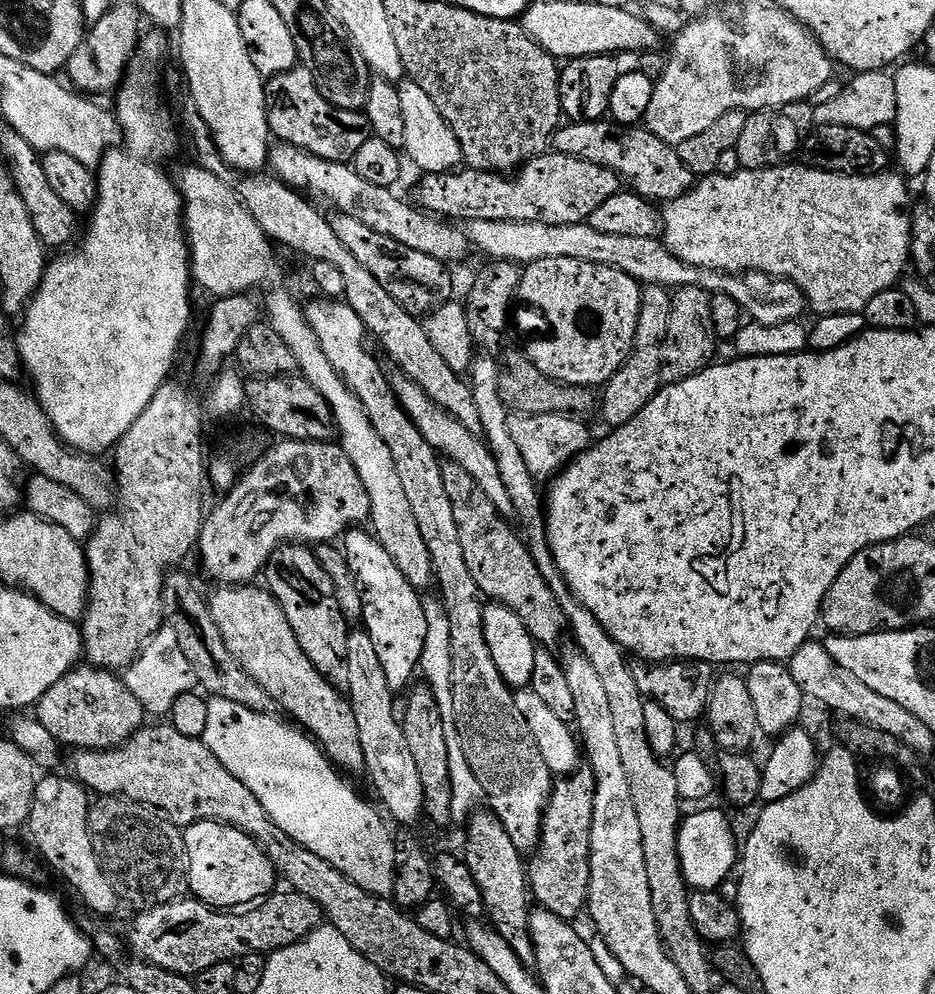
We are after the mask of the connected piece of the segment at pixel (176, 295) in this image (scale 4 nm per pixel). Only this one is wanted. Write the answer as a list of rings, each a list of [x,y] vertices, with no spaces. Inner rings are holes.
[[[156,31],[143,33],[115,97],[116,123],[128,133],[122,136],[124,148],[109,148],[100,162],[96,202],[90,212],[92,221],[87,221],[83,233],[84,245],[57,255],[60,257],[45,267],[44,281],[22,313],[24,329],[14,336],[23,371],[36,383],[36,399],[61,440],[77,452],[104,454],[107,448],[115,449],[126,430],[138,422],[138,414],[150,406],[150,398],[171,377],[176,351],[192,320],[194,269],[184,227],[184,197],[177,181],[156,164],[180,148],[176,124],[159,92],[159,64],[168,52],[168,40],[163,31]]]

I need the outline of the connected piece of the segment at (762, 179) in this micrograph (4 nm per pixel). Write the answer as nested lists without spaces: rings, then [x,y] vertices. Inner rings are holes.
[[[781,166],[779,168],[759,168],[753,172],[741,170],[733,176],[719,176],[713,174],[703,177],[682,198],[667,201],[662,208],[662,239],[664,245],[676,255],[679,260],[696,268],[709,268],[715,272],[729,274],[743,274],[745,272],[764,272],[767,276],[785,278],[795,281],[796,285],[804,291],[804,298],[809,309],[816,311],[817,317],[830,314],[846,314],[847,312],[863,313],[869,302],[882,290],[895,288],[901,283],[900,275],[904,267],[909,267],[910,253],[912,251],[912,196],[908,193],[908,184],[903,175],[895,176],[892,170],[885,170],[875,174],[853,176],[839,172],[825,172],[822,168],[809,168],[799,166]]]

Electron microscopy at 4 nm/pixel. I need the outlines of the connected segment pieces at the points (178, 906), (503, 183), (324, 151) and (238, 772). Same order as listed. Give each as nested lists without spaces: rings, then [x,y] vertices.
[[[273,891],[247,910],[217,910],[212,905],[205,904],[203,900],[195,898],[171,900],[169,904],[159,904],[156,908],[141,911],[137,915],[140,917],[133,922],[132,929],[129,930],[128,936],[126,935],[126,940],[131,951],[133,948],[136,951],[133,953],[139,959],[147,960],[150,964],[162,966],[164,970],[177,972],[189,978],[194,978],[202,970],[223,960],[235,962],[241,956],[251,952],[271,954],[279,948],[305,940],[315,928],[321,927],[322,924],[322,913],[318,902],[314,902],[314,898],[306,898],[306,894],[301,892],[280,891]]]
[[[555,150],[535,156],[515,174],[484,172],[464,166],[451,172],[426,172],[419,178],[415,207],[456,222],[537,220],[550,226],[583,224],[591,221],[594,210],[598,210],[602,202],[622,191],[622,181],[611,169]]]
[[[307,66],[271,77],[265,83],[268,107],[268,130],[277,141],[293,144],[323,160],[348,164],[355,161],[358,150],[373,139],[368,113],[355,108],[339,108],[320,91],[316,75]]]
[[[212,698],[208,700],[208,709],[210,710],[210,722],[206,722],[206,734],[202,737],[205,746],[212,751],[214,758],[218,758],[218,762],[222,762],[222,766],[226,766],[226,770],[230,770],[230,774],[234,774],[234,778],[238,778],[238,782],[245,784],[255,794],[258,802],[266,809],[271,820],[286,835],[294,838],[300,845],[306,846],[311,853],[318,854],[324,861],[330,862],[344,876],[350,877],[356,885],[362,886],[368,893],[389,899],[392,896],[394,878],[396,877],[396,845],[394,843],[393,833],[388,833],[388,828],[380,821],[379,814],[339,776],[341,773],[330,763],[328,757],[324,754],[324,749],[320,747],[319,743],[313,737],[301,731],[299,727],[291,726],[292,728],[287,728],[282,721],[275,720],[272,714],[268,712],[255,712],[246,706],[240,706],[238,702]]]

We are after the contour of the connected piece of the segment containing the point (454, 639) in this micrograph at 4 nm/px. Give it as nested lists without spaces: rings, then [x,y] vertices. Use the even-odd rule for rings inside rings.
[[[319,298],[312,305],[307,305],[306,315],[312,324],[314,334],[318,334],[318,342],[322,350],[326,350],[326,358],[334,370],[358,394],[370,422],[374,422],[374,430],[386,442],[390,455],[394,458],[394,466],[398,466],[398,474],[402,478],[402,486],[406,489],[406,499],[410,502],[410,510],[414,510],[414,519],[418,522],[418,530],[422,530],[422,542],[426,542],[426,550],[430,550],[430,562],[435,583],[440,583],[438,599],[444,605],[446,618],[450,618],[450,690],[454,694],[454,722],[458,726],[458,738],[462,742],[462,750],[466,754],[466,762],[470,762],[470,770],[474,770],[474,778],[478,778],[481,793],[490,803],[491,811],[506,826],[506,834],[510,834],[510,842],[522,854],[531,853],[540,846],[540,831],[544,825],[544,811],[548,808],[548,800],[552,796],[554,777],[552,771],[542,759],[542,750],[538,750],[538,742],[534,742],[534,734],[530,726],[526,726],[526,718],[518,710],[513,689],[498,674],[498,666],[494,666],[494,658],[490,658],[490,646],[486,646],[486,630],[482,626],[485,597],[480,595],[478,582],[470,575],[470,566],[466,566],[466,554],[462,550],[462,541],[458,535],[458,522],[454,522],[454,506],[450,506],[450,498],[446,498],[446,486],[442,482],[441,457],[436,449],[422,438],[422,430],[414,426],[414,422],[406,414],[400,399],[394,391],[393,381],[384,377],[380,364],[374,353],[368,349],[370,335],[364,327],[362,318],[354,312],[346,302],[337,302],[332,298]]]

